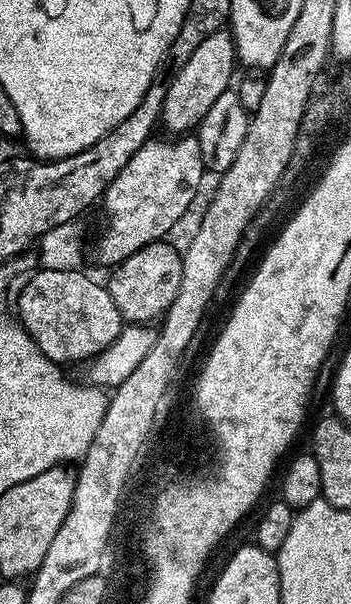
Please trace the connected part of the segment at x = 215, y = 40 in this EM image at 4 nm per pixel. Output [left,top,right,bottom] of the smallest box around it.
[162,31,237,135]

